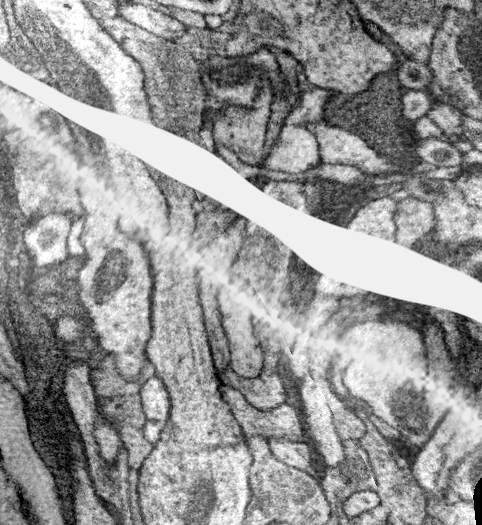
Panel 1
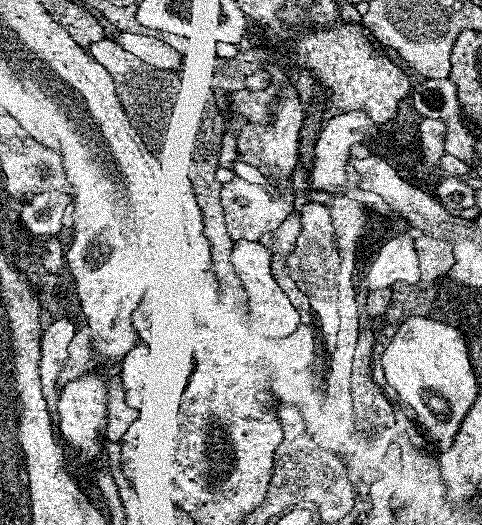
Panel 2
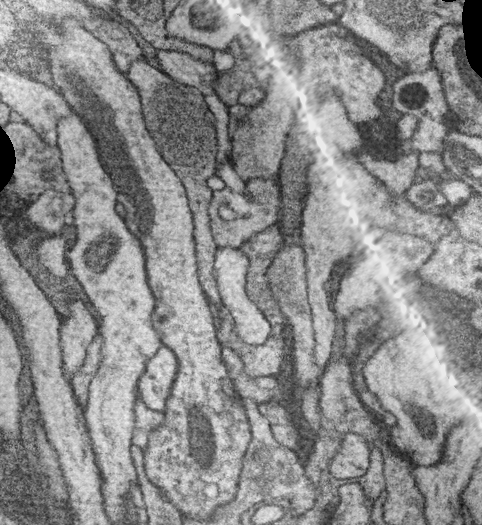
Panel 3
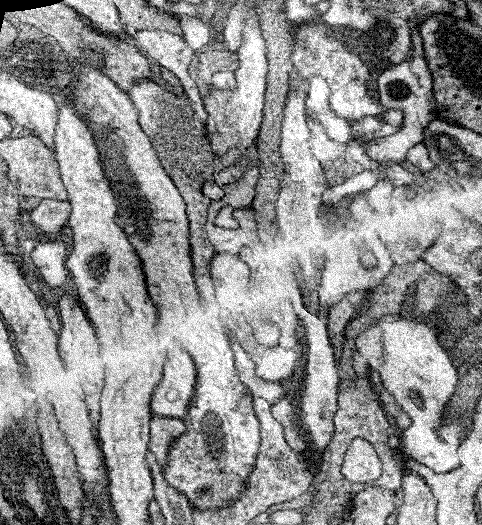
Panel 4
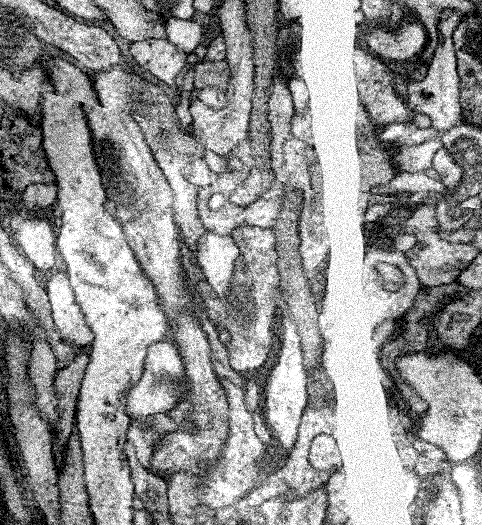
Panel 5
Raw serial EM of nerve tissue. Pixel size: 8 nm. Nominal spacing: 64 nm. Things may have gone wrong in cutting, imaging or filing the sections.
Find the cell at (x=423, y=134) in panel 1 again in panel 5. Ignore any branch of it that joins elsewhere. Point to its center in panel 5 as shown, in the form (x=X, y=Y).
(x=450, y=173)

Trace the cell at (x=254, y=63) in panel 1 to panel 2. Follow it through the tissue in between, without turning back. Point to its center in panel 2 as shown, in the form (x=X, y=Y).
(x=252, y=105)

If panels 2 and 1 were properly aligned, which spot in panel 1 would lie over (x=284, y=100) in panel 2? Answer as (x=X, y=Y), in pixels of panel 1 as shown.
(x=259, y=71)

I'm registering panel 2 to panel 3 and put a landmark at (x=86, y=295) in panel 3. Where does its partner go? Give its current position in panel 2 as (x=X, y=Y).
(x=75, y=292)

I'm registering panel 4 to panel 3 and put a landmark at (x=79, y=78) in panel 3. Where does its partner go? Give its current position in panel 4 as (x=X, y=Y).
(x=78, y=89)

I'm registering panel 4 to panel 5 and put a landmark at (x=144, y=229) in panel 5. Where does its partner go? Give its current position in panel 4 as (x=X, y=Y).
(x=153, y=243)

